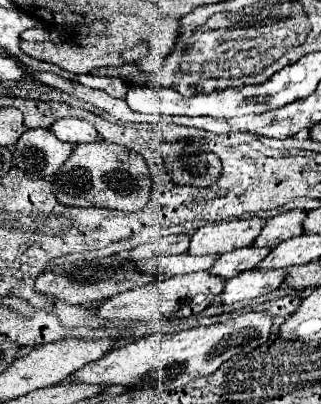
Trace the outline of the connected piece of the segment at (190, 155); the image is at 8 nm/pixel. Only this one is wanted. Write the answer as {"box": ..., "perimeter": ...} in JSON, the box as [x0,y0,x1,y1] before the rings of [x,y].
{"box":[162,139,222,187],"perimeter":[[[206,139],[162,143],[162,157],[176,185],[210,187],[218,181],[222,171],[220,159],[208,149]]]}

